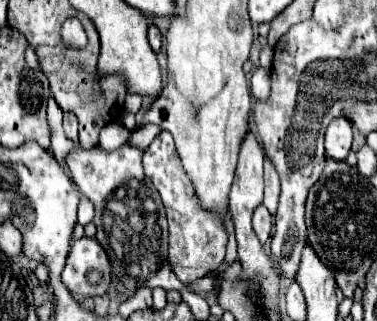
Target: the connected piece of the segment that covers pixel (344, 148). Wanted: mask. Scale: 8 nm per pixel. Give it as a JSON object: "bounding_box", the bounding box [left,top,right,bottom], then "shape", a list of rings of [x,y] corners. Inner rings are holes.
{"bounding_box":[326,118,352,160],"shape":[[[336,118],[326,130],[326,156],[346,160],[352,144],[352,124],[346,118]]]}

